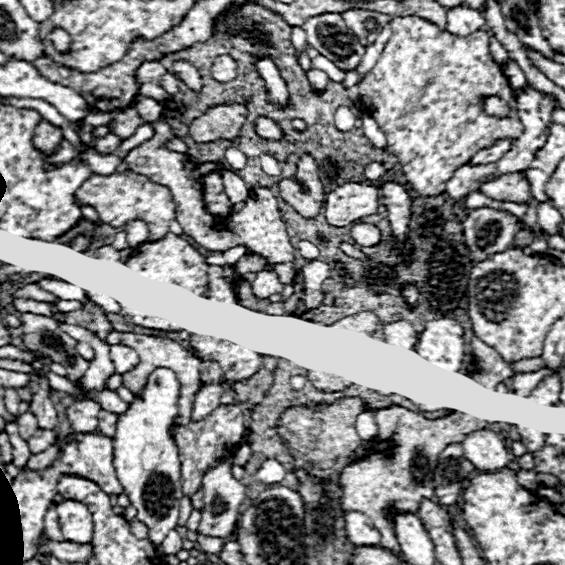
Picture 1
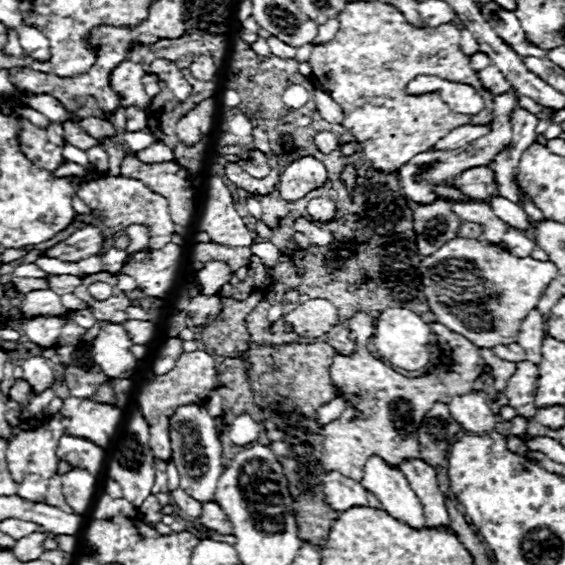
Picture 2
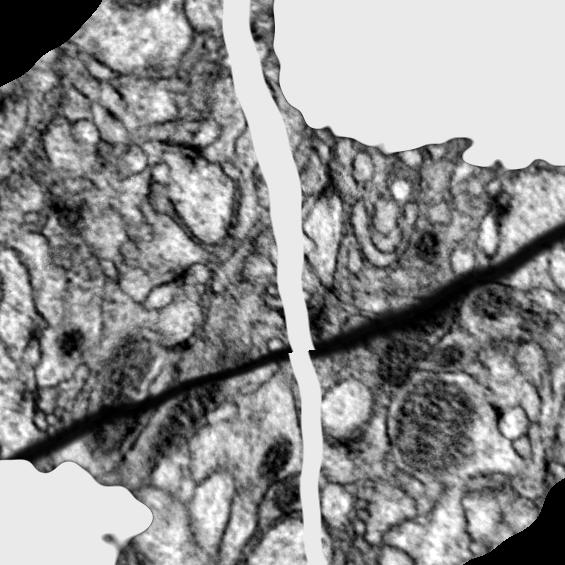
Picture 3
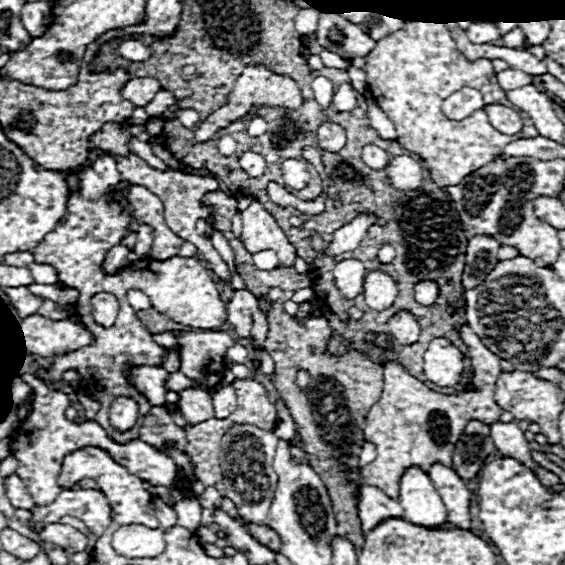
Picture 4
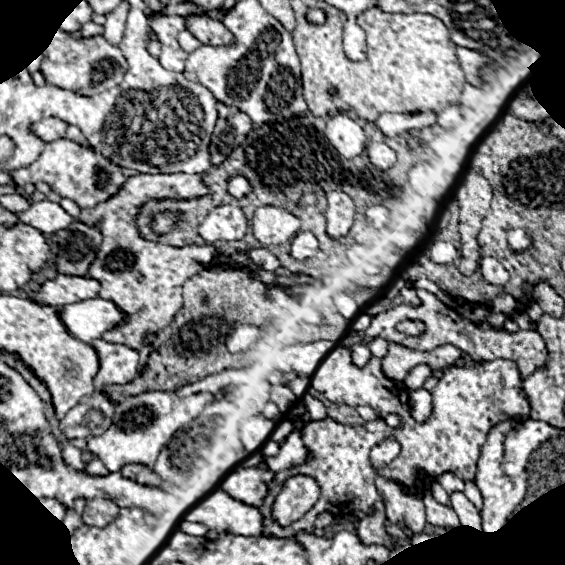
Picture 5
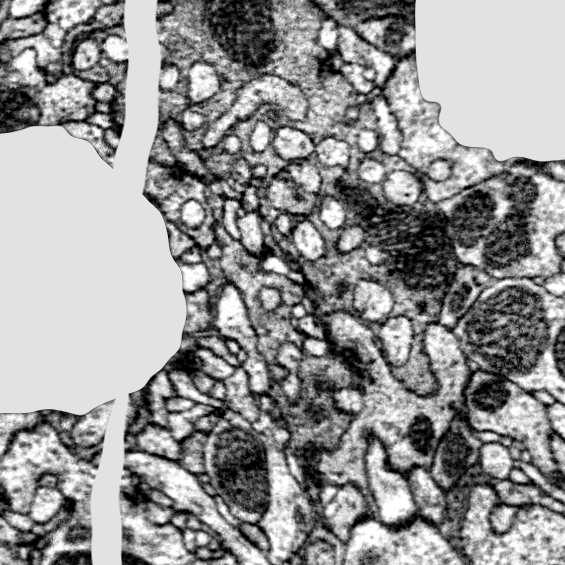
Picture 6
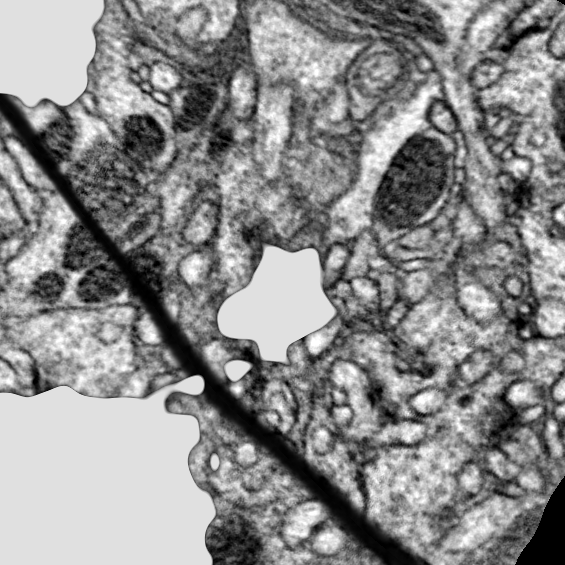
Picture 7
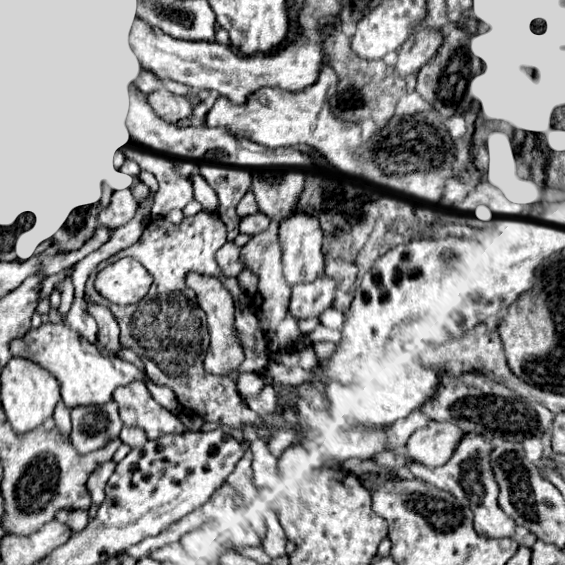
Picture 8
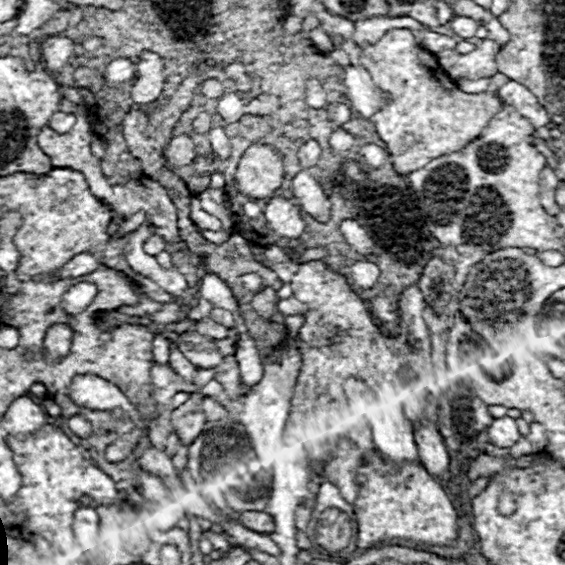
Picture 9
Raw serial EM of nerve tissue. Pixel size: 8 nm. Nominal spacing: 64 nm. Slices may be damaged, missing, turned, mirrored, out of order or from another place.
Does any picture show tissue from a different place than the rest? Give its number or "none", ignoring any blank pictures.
8

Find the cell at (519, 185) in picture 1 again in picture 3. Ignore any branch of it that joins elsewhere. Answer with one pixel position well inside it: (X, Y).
(533, 366)

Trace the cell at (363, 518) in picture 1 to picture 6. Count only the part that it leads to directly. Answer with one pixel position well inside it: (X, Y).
(350, 504)

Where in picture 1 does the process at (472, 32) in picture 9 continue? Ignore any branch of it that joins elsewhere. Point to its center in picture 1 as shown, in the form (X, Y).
(462, 22)

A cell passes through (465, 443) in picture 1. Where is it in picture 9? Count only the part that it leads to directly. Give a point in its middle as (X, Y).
(504, 433)

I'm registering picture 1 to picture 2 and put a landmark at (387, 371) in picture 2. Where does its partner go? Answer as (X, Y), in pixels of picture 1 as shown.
(409, 414)

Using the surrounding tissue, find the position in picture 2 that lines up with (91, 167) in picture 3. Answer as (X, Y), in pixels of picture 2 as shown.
(65, 316)

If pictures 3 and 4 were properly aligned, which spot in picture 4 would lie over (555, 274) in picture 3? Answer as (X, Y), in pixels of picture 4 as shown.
(500, 128)

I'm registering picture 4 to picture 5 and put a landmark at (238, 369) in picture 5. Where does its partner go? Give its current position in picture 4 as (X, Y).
(282, 398)

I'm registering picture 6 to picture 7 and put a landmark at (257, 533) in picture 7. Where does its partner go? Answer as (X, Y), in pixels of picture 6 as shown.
(233, 57)

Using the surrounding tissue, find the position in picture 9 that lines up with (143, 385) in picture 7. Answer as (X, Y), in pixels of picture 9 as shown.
(355, 108)

